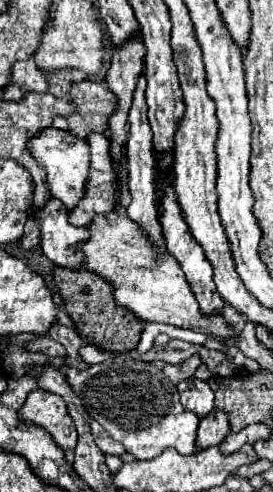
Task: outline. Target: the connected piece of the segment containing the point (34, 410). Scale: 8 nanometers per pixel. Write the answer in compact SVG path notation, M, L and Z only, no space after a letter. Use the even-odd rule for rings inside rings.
M45 389L31 391L25 405L19 409L19 419L43 427L63 451L77 445L77 431L67 413L65 401L55 393Z

